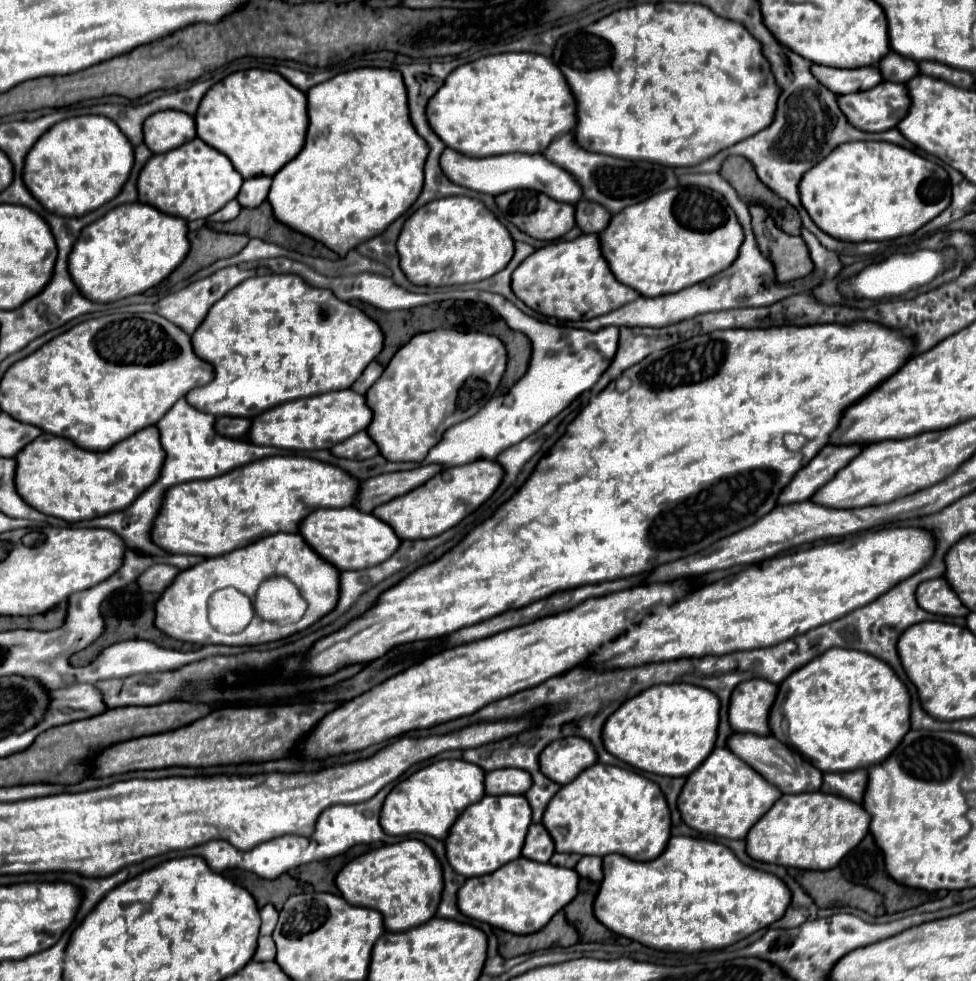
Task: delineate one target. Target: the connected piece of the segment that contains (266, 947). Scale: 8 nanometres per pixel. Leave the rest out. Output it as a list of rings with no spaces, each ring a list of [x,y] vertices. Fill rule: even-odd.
[[[260,936],[258,948],[256,948],[256,954],[252,960],[264,962],[264,960],[274,960],[274,956],[276,956],[276,944],[274,944],[272,936]]]

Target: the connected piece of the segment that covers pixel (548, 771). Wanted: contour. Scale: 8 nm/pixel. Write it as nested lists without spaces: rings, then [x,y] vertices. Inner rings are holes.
[[[568,736],[548,744],[540,754],[542,774],[558,784],[572,782],[582,770],[596,764],[598,756],[590,740]]]

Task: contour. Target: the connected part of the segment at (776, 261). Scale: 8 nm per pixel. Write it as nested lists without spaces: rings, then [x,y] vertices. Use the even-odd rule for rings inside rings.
[[[750,206],[750,214],[758,246],[762,254],[772,260],[776,280],[792,282],[806,278],[814,270],[806,242],[800,236],[790,236],[780,230],[766,208]]]

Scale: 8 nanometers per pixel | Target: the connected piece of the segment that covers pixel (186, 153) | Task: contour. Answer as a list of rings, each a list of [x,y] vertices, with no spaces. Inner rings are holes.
[[[194,138],[170,152],[154,154],[146,162],[138,178],[138,200],[158,208],[168,216],[178,216],[190,222],[206,218],[234,200],[242,188],[242,182],[242,176],[222,152],[210,148],[204,140]]]

